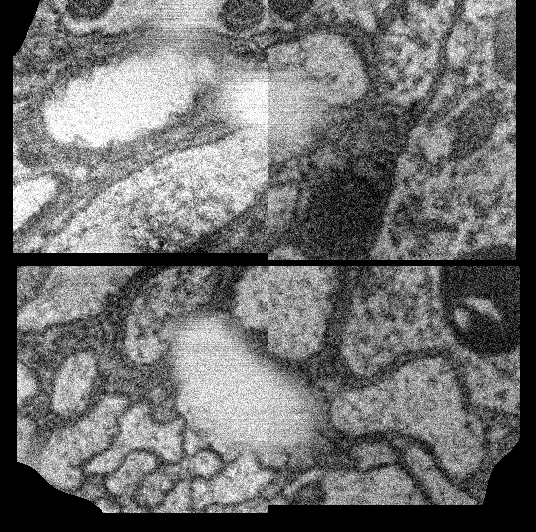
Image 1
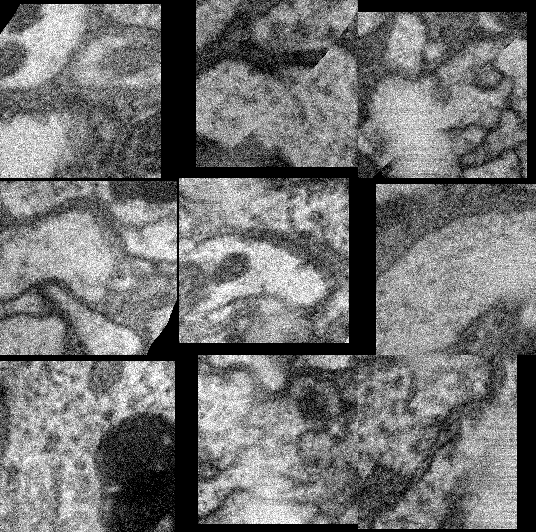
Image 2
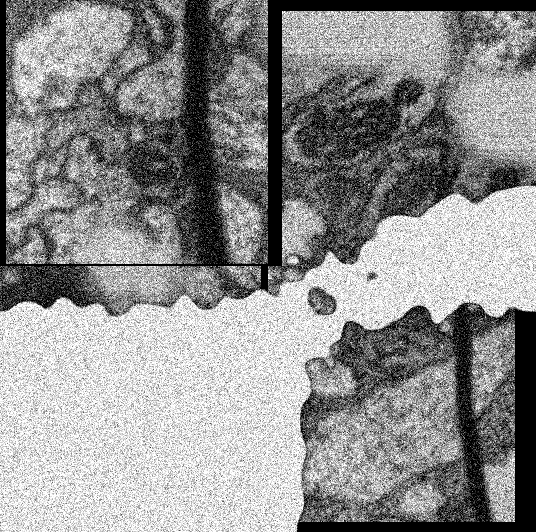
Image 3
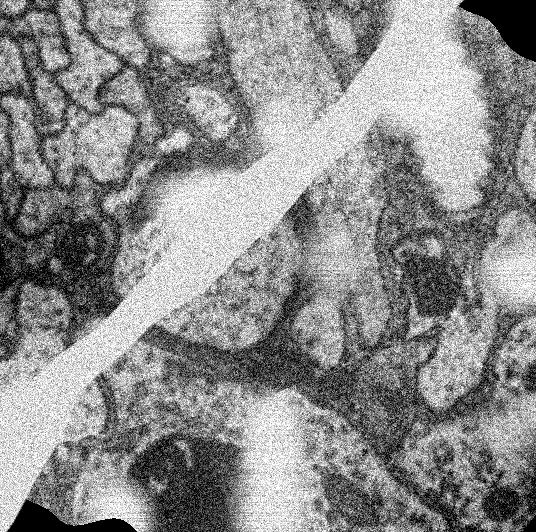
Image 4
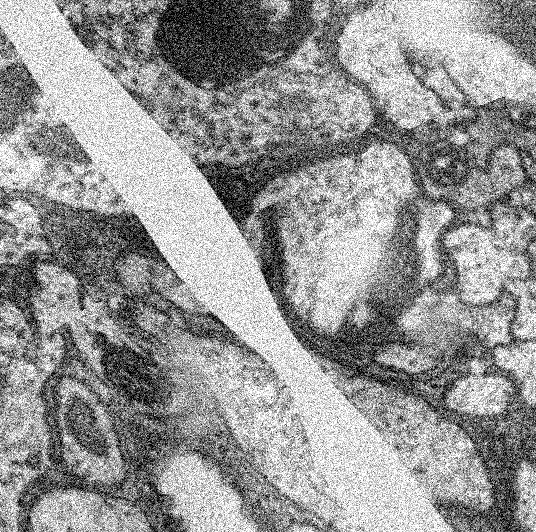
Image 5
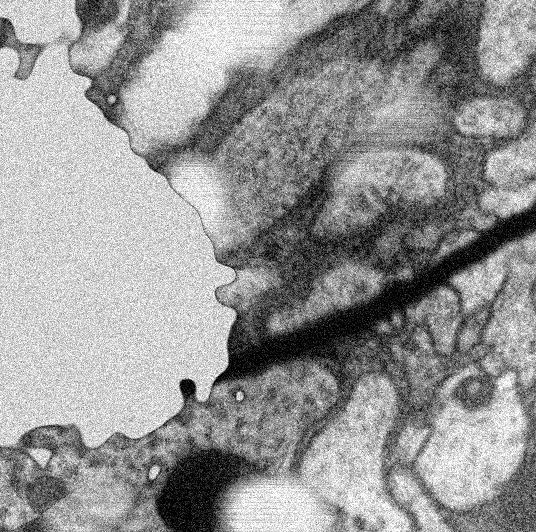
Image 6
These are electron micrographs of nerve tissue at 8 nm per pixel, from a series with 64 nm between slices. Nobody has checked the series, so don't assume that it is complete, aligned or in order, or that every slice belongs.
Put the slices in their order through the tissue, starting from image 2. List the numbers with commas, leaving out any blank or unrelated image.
2, 3, 5, 4, 1, 6

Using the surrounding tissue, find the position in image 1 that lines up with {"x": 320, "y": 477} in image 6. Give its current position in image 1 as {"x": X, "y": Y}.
{"x": 441, "y": 378}

